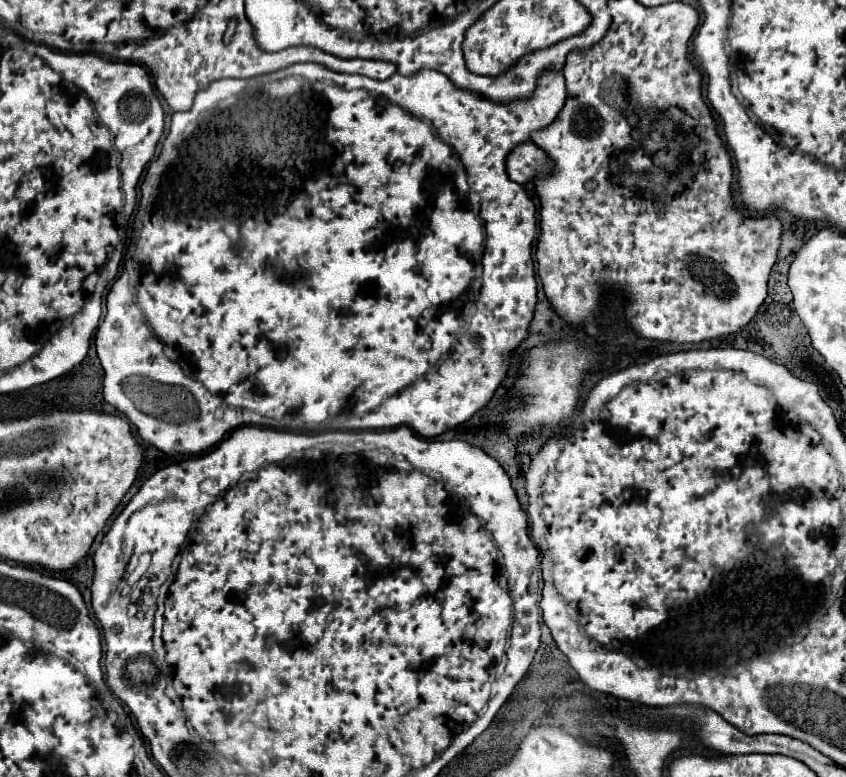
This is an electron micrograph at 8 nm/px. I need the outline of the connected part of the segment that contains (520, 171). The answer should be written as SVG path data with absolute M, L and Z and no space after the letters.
M523 142L515 146L507 156L507 174L517 184L531 182L537 172L545 174L551 168L551 160L533 142Z

